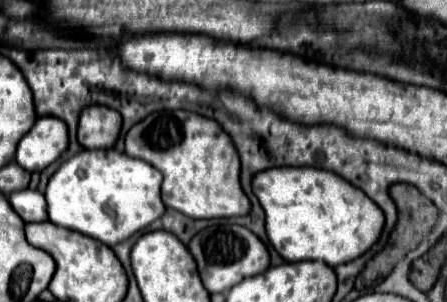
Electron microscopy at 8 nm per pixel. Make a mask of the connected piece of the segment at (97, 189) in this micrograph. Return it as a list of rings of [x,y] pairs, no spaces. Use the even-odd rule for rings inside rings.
[[[113,148],[111,150],[83,150],[77,156],[63,162],[61,168],[53,174],[53,178],[47,184],[45,198],[49,206],[47,208],[49,220],[63,228],[77,230],[85,236],[91,236],[107,246],[115,246],[165,214],[165,204],[161,200],[161,180],[163,176],[161,172],[157,172],[157,168],[153,168],[151,164],[139,158],[121,154]]]

